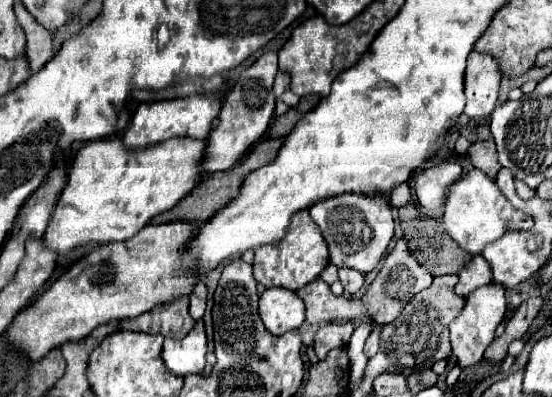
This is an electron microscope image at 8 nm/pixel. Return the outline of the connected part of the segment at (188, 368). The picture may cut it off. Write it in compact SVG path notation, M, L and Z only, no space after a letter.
M198 320L190 334L182 340L164 340L162 360L176 376L200 374L206 364L206 332L204 322Z

